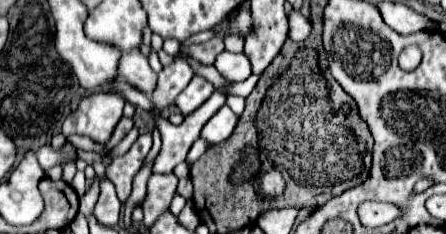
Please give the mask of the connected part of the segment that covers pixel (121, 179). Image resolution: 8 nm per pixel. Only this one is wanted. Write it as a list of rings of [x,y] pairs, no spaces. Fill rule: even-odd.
[[[141,133],[139,139],[133,143],[133,147],[119,159],[113,161],[111,167],[107,167],[107,179],[115,185],[117,197],[121,203],[125,203],[131,195],[131,181],[133,175],[143,165],[149,149],[151,149],[151,133]]]

